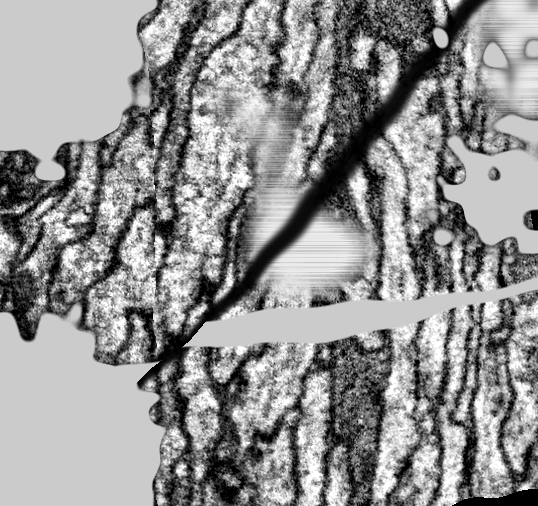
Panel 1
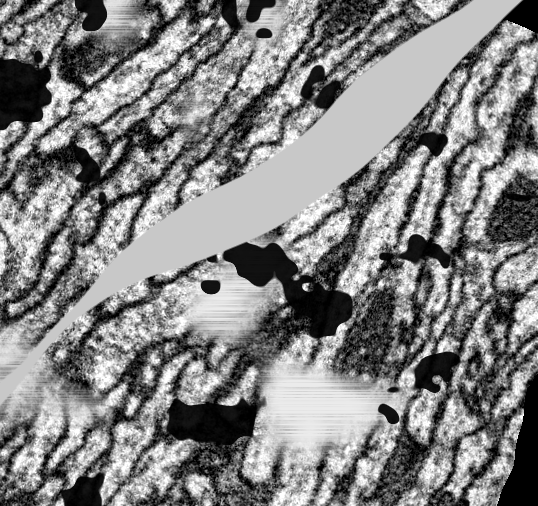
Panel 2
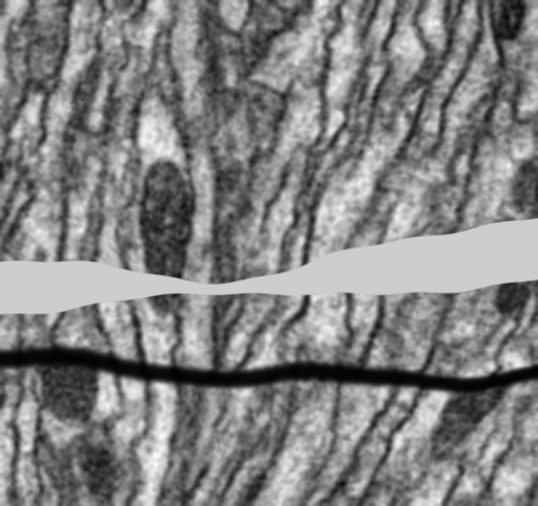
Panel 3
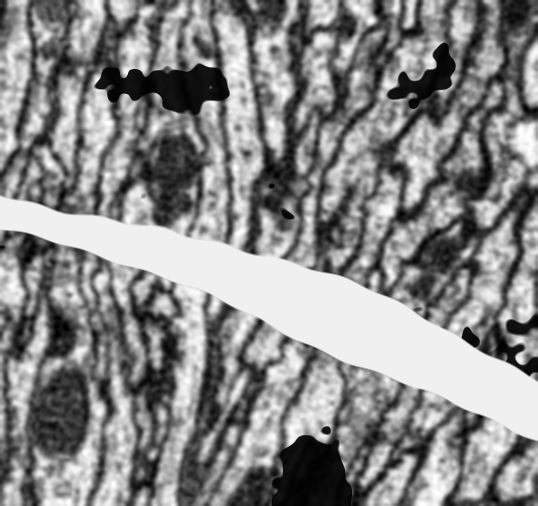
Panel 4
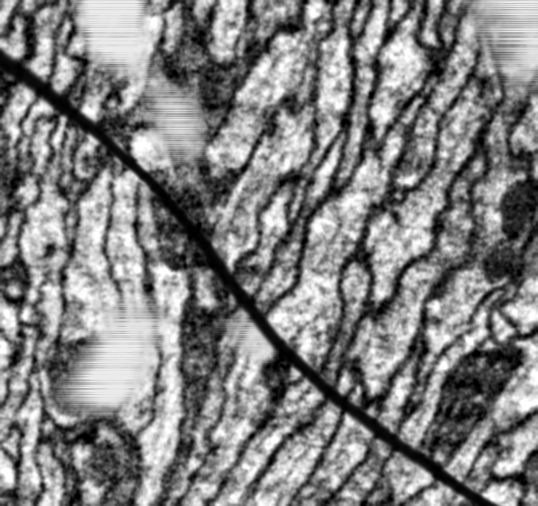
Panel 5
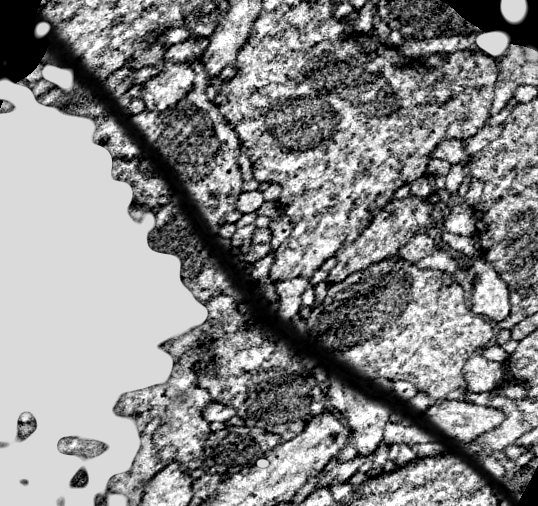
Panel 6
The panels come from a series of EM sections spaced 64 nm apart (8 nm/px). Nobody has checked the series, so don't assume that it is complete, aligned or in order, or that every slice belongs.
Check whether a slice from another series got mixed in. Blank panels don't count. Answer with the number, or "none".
6

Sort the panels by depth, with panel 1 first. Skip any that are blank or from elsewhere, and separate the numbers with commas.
1, 5, 3, 2, 4

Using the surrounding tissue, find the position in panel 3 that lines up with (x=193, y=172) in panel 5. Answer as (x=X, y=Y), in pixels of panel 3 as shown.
(x=200, y=166)

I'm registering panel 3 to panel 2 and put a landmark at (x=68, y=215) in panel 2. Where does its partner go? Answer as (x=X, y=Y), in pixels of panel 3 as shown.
(x=458, y=203)

